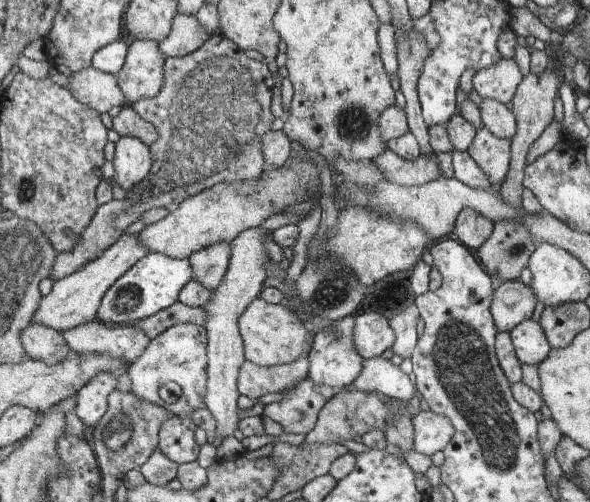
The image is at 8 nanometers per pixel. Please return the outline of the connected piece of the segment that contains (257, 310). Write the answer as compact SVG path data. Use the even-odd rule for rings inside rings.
M257 297L249 304L249 308L242 312L238 324L245 345L245 357L254 364L260 366L288 364L304 354L309 354L312 349L313 338L305 323L292 310L286 308L286 305L273 305Z

